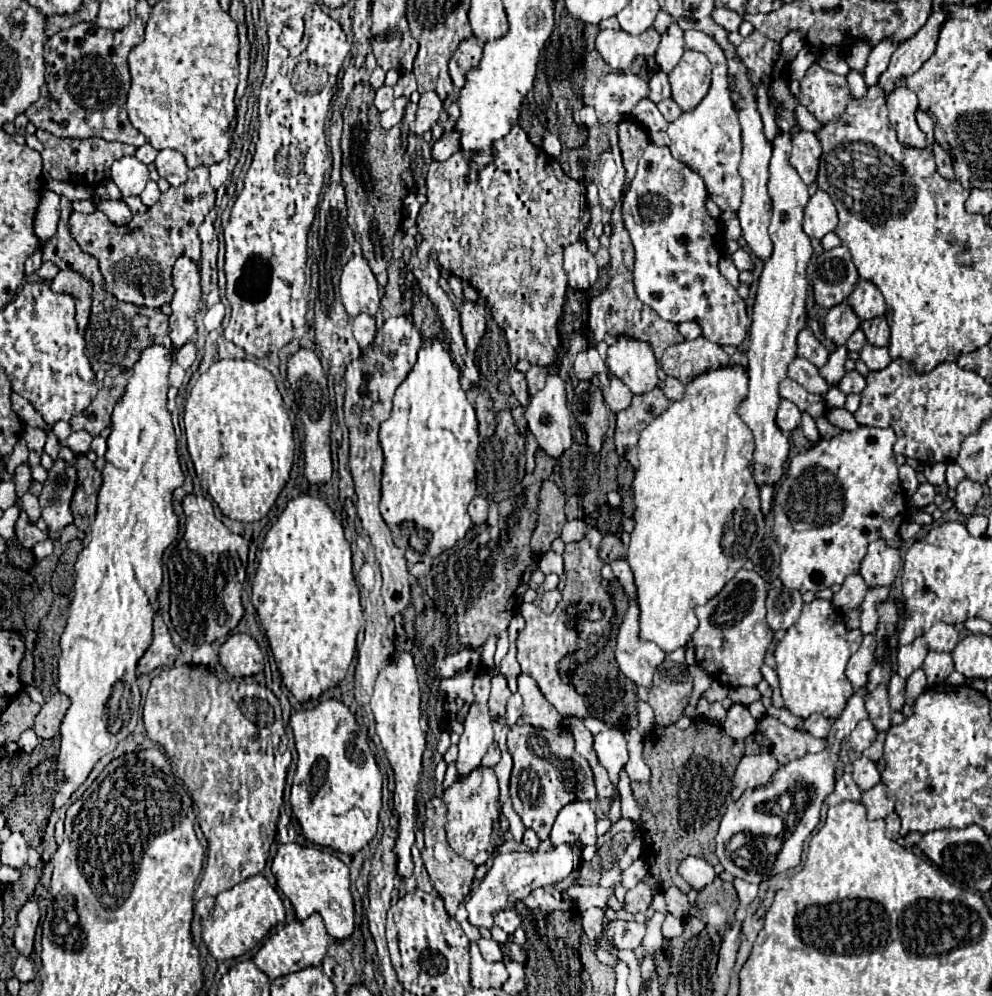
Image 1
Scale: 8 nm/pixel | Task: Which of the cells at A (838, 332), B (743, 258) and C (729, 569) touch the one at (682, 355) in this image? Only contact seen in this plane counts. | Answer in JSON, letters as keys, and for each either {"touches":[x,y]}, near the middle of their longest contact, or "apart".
{"A":"apart","B":"apart","C":{"touches":[707,370]}}

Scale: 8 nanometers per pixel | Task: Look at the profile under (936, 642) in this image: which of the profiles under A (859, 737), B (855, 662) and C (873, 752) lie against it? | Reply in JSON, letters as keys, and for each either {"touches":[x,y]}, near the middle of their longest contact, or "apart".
{"A":"apart","B":"apart","C":"apart"}

